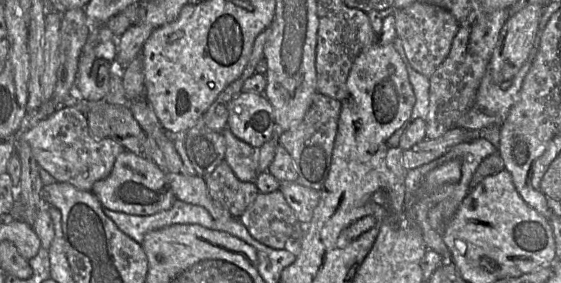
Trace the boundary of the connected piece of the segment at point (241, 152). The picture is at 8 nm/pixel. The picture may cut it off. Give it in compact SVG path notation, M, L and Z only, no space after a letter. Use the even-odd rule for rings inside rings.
M228 127L222 131L225 138L225 161L234 174L244 182L255 182L258 175L258 150L236 138Z

